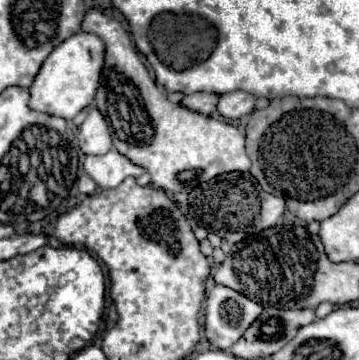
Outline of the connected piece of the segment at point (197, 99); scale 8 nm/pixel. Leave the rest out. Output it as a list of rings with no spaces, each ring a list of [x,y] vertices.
[[[191,93],[181,99],[181,105],[203,115],[215,115],[217,99],[219,95],[213,95],[213,93]]]

